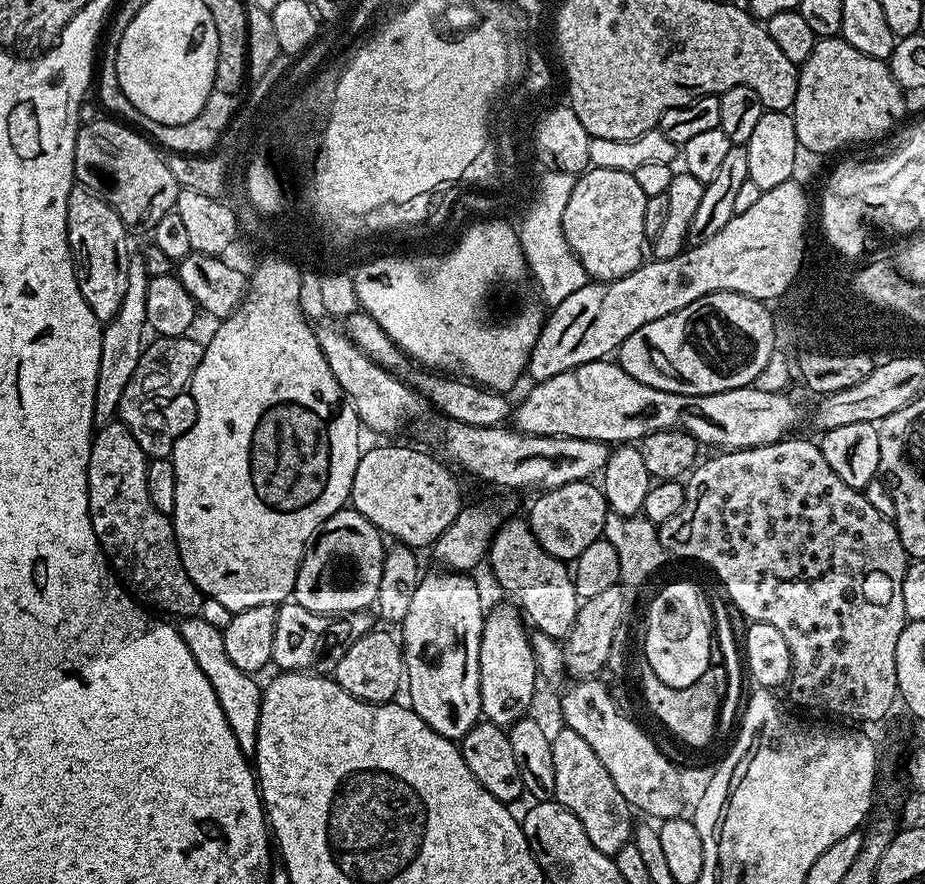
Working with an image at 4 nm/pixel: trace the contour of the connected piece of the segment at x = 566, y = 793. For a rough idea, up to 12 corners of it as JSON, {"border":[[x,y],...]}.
{"border":[[574,729],[552,736],[554,797],[615,858],[634,809]]}

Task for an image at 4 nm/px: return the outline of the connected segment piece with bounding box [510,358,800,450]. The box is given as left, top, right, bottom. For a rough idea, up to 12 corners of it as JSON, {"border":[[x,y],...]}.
{"border":[[608,358],[531,386],[531,436],[678,431],[716,450],[795,433],[787,391],[674,394]]}

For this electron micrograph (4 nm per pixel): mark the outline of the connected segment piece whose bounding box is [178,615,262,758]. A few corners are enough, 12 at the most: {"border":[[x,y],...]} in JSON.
{"border":[[203,615],[180,637],[245,756],[256,755],[261,685],[226,655],[223,631]]}

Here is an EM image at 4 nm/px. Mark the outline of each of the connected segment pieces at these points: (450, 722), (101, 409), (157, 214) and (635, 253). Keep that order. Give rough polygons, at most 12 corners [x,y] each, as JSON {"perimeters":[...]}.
{"perimeters":[[[421,575],[402,625],[407,703],[442,738],[481,719],[486,607]],[[143,255],[126,266],[126,294],[100,333],[94,420],[119,413],[146,347]],[[119,119],[76,129],[75,183],[151,230],[181,186]],[[589,167],[562,226],[591,279],[643,264],[647,201],[631,172]]]}

